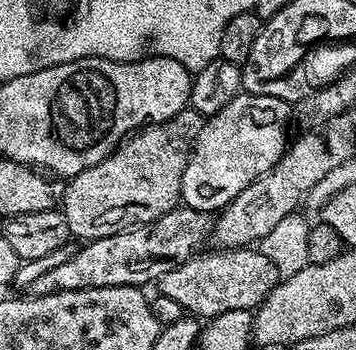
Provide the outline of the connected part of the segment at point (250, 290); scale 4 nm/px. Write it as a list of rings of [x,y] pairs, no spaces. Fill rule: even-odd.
[[[257,247],[206,251],[190,256],[156,282],[157,291],[178,302],[183,313],[195,318],[209,318],[228,314],[228,310],[250,312],[263,304],[267,294],[278,284],[280,275],[276,266]]]

